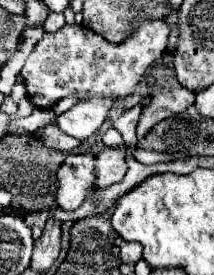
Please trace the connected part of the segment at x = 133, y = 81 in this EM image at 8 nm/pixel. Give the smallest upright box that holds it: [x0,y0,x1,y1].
[21,18,169,108]

